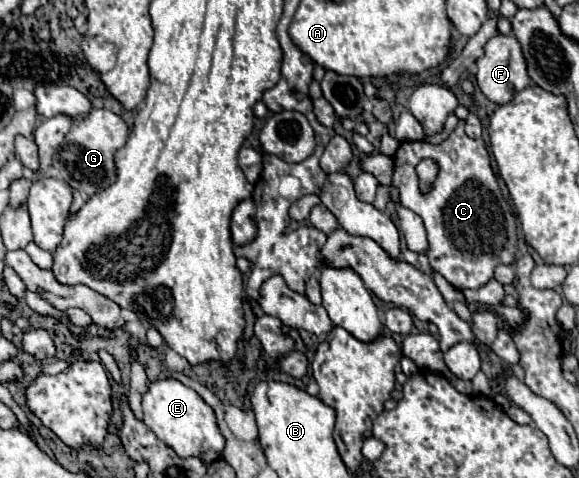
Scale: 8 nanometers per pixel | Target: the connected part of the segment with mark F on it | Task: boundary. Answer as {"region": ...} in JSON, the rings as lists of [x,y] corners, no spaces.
{"region":[[[496,34],[484,44],[484,56],[476,60],[476,82],[484,96],[494,104],[506,104],[514,96],[514,92],[524,90],[530,84],[526,78],[526,62],[522,58],[522,50],[514,34]]]}

